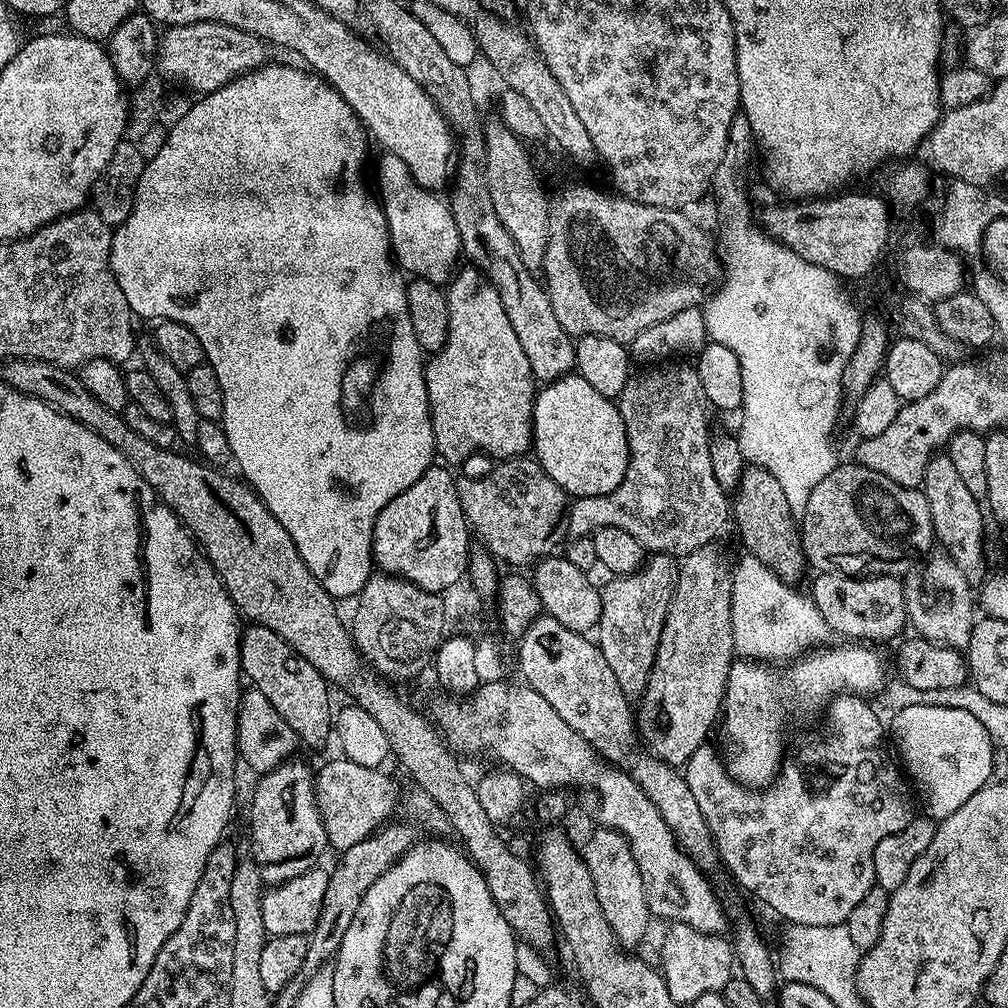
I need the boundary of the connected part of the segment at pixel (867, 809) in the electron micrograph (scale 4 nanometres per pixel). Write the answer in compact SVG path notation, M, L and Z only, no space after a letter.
M841 694L835 697L835 699L833 699L826 708L826 713L828 712L828 733L826 733L825 736L821 738L821 740L816 740L813 742L813 744L806 745L805 748L802 749L801 752L793 758L793 760L785 759L783 761L782 767L779 769L776 778L772 780L772 782L768 784L767 787L765 787L763 790L753 790L745 785L738 783L737 780L733 780L732 777L728 775L728 769L723 759L721 759L721 757L718 755L717 749L715 752L715 750L711 748L711 743L708 742L705 742L705 744L703 744L703 746L698 750L694 750L694 754L692 757L690 757L690 759L688 759L687 764L683 765L682 775L684 777L684 781L690 786L690 794L694 794L694 799L697 800L698 807L701 808L702 814L706 818L706 822L710 826L712 837L718 846L718 854L720 855L721 865L723 865L723 867L726 869L726 872L728 868L729 874L732 875L733 878L736 879L737 882L740 883L746 891L753 892L753 894L756 895L762 903L769 904L769 906L772 907L773 910L776 911L782 919L784 919L784 922L787 922L788 924L805 924L806 926L834 926L835 924L842 924L844 921L848 920L850 918L850 910L854 910L854 906L858 906L858 902L862 902L862 898L866 898L866 894L870 894L870 890L876 884L876 875L874 874L874 846L878 846L878 842L882 842L882 838L890 838L890 834L898 834L898 830L905 828L905 826L907 826L907 824L909 824L914 818L914 812L912 812L912 800L914 804L913 793L910 791L909 785L906 783L901 769L897 767L895 763L892 765L891 762L888 761L888 752L886 749L884 749L884 736L886 732L885 725L884 728L882 725L880 725L880 720L878 717L876 717L875 710L872 709L871 706L868 705L864 700L867 699L865 699L865 697L860 694Z

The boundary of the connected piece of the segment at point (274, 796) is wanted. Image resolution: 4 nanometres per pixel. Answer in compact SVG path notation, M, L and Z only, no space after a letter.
M288 758L276 765L274 770L263 773L252 792L252 852L251 859L256 862L256 869L265 885L275 886L298 874L306 874L311 868L321 863L320 855L329 851L328 835L316 805L316 781L313 769L308 769L297 758Z

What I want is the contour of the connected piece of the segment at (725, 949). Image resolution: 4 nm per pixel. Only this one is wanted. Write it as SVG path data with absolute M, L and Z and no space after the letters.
M672 924L669 929L664 936L664 945L660 948L659 967L666 982L666 990L670 990L670 998L674 998L674 1002L681 1006L690 1006L702 998L702 994L723 993L726 982L734 978L731 943L723 935L699 932L685 924Z

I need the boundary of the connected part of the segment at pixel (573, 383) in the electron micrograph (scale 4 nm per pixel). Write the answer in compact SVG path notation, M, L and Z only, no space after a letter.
M569 374L537 391L532 411L534 459L569 497L610 494L623 482L628 466L626 426L615 399L598 394L586 378Z

